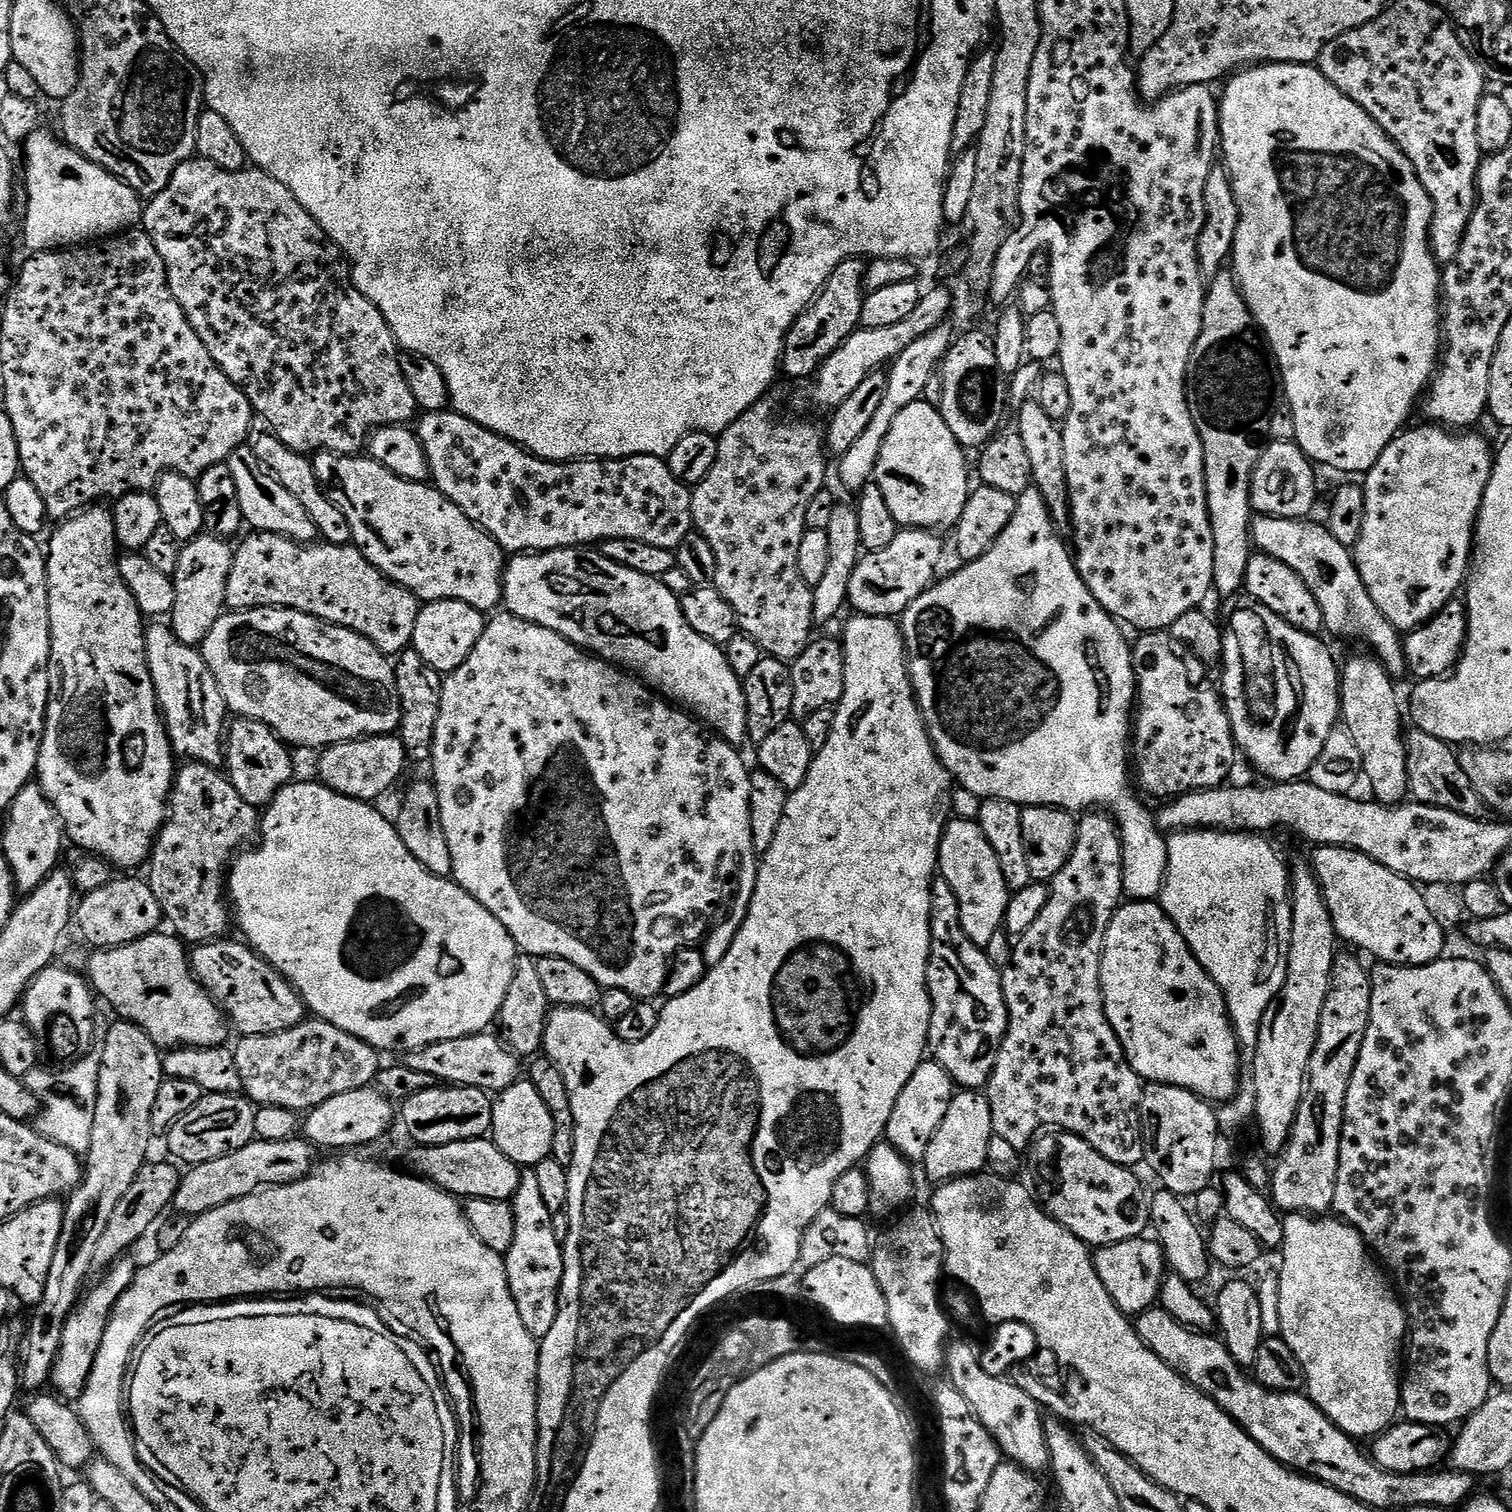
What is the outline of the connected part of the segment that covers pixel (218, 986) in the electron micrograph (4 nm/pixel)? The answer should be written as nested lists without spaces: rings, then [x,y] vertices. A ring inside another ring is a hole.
[[[221,938],[191,949],[190,963],[196,981],[212,995],[212,1001],[224,1013],[229,1025],[240,1036],[278,1034],[306,1019],[304,999],[293,984],[258,953],[239,939]]]

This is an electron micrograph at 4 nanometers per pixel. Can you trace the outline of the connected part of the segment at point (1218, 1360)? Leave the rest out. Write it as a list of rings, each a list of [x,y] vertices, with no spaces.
[[[1153,1306],[1135,1317],[1134,1327],[1136,1333],[1142,1338],[1142,1342],[1166,1366],[1183,1378],[1188,1384],[1194,1385],[1202,1394],[1206,1394],[1220,1407],[1226,1415],[1231,1416],[1237,1424],[1243,1428],[1254,1442],[1258,1442],[1260,1448],[1265,1448],[1279,1464],[1287,1466],[1313,1480],[1321,1480],[1332,1488],[1337,1488],[1342,1494],[1362,1502],[1369,1510],[1376,1508],[1404,1508],[1411,1510],[1414,1506],[1438,1506],[1441,1510],[1448,1508],[1459,1509],[1473,1495],[1473,1477],[1465,1472],[1455,1470],[1433,1470],[1430,1472],[1411,1472],[1410,1474],[1398,1474],[1382,1470],[1372,1459],[1371,1455],[1360,1453],[1361,1445],[1348,1436],[1344,1431],[1332,1422],[1313,1400],[1300,1392],[1275,1392],[1266,1386],[1259,1384],[1230,1354],[1230,1350],[1224,1345],[1223,1339],[1207,1332],[1198,1332],[1194,1328],[1182,1326],[1164,1308]]]

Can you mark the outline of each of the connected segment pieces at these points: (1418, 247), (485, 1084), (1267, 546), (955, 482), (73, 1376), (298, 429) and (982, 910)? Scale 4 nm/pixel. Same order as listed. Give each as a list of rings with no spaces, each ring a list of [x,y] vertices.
[[[1262,64],[1259,66],[1248,66],[1243,70],[1237,71],[1224,86],[1224,97],[1221,95],[1218,100],[1220,110],[1218,148],[1222,153],[1223,167],[1227,168],[1228,177],[1232,180],[1234,198],[1238,202],[1238,210],[1240,211],[1238,234],[1234,238],[1230,264],[1234,269],[1236,283],[1240,285],[1240,293],[1244,295],[1244,300],[1248,304],[1250,311],[1252,311],[1252,317],[1256,320],[1256,325],[1264,333],[1264,339],[1268,341],[1272,348],[1272,354],[1276,357],[1276,367],[1280,369],[1280,379],[1282,381],[1282,396],[1290,410],[1293,411],[1294,427],[1297,431],[1294,443],[1301,448],[1309,460],[1317,465],[1329,464],[1330,467],[1337,468],[1340,472],[1367,474],[1374,466],[1374,462],[1378,462],[1382,450],[1386,450],[1388,443],[1395,436],[1399,436],[1405,425],[1409,423],[1407,420],[1411,418],[1412,411],[1415,408],[1417,411],[1422,397],[1427,393],[1431,385],[1432,377],[1438,371],[1438,357],[1442,352],[1442,268],[1437,261],[1436,255],[1432,253],[1432,241],[1428,239],[1432,229],[1432,199],[1430,194],[1426,194],[1426,186],[1422,186],[1422,182],[1418,178],[1410,158],[1406,158],[1406,154],[1402,154],[1399,146],[1380,129],[1378,122],[1374,122],[1374,118],[1370,118],[1370,114],[1366,114],[1366,110],[1362,110],[1362,106],[1358,106],[1358,102],[1346,98],[1346,94],[1342,94],[1342,90],[1338,90],[1338,86],[1334,86],[1334,82],[1330,82],[1323,76],[1319,67],[1311,64]]]
[[[485,1030],[476,1032],[473,1036],[439,1040],[436,1044],[407,1053],[402,1063],[410,1070],[418,1070],[418,1074],[430,1074],[444,1086],[480,1088],[489,1094],[499,1094],[516,1083],[522,1072],[522,1064],[503,1039],[496,1034],[491,1036],[492,1034],[491,1031]]]
[[[1253,515],[1252,518],[1252,542],[1257,553],[1265,556],[1272,556],[1275,560],[1282,561],[1294,574],[1306,582],[1306,590],[1314,594],[1314,602],[1320,607],[1320,619],[1322,621],[1323,631],[1329,632],[1338,639],[1356,640],[1360,639],[1375,659],[1379,660],[1389,676],[1399,678],[1405,675],[1406,665],[1404,663],[1404,645],[1402,643],[1401,633],[1390,621],[1374,606],[1374,598],[1366,590],[1362,582],[1360,572],[1356,569],[1356,557],[1353,549],[1342,546],[1334,534],[1330,534],[1327,523],[1316,521],[1316,518],[1305,518],[1303,520],[1291,520],[1290,518],[1274,518],[1273,516]]]
[[[924,398],[916,400],[894,418],[894,426],[890,426],[886,442],[882,442],[882,454],[878,454],[874,482],[886,497],[886,506],[890,506],[890,514],[894,514],[897,525],[929,530],[951,529],[958,518],[962,518],[962,510],[968,501],[968,460],[964,457],[967,456],[965,449],[960,447],[954,434],[950,434],[950,426],[946,426],[939,407],[926,401]]]
[[[132,1258],[117,1260],[103,1273],[104,1278],[98,1284],[93,1288],[91,1285],[81,1295],[76,1308],[70,1314],[66,1322],[66,1330],[62,1330],[62,1346],[56,1355],[50,1381],[51,1387],[56,1387],[55,1391],[65,1401],[79,1401],[80,1395],[84,1393],[84,1387],[90,1378],[90,1370],[94,1370],[94,1358],[98,1358],[98,1346],[102,1346],[102,1334],[106,1334],[108,1320],[112,1317],[112,1311],[115,1310],[122,1294],[134,1282],[137,1271],[138,1264],[135,1264]]]
[[[187,160],[182,162],[182,166],[178,166],[178,170],[174,170],[168,185],[143,205],[142,228],[154,242],[166,266],[172,296],[178,306],[182,306],[190,326],[194,326],[198,338],[202,338],[206,350],[210,350],[210,358],[214,358],[226,378],[230,378],[230,382],[234,382],[234,386],[238,386],[246,394],[253,413],[266,418],[266,422],[274,426],[274,434],[278,434],[278,438],[282,438],[282,442],[286,442],[290,450],[305,454],[333,452],[339,456],[355,456],[365,451],[369,436],[377,428],[385,428],[391,424],[408,426],[417,419],[418,409],[414,394],[410,394],[410,386],[402,374],[402,349],[396,343],[396,335],[390,330],[378,306],[367,300],[352,283],[352,265],[348,263],[342,249],[324,233],[318,222],[314,222],[306,206],[302,206],[302,202],[298,202],[298,198],[294,198],[294,194],[290,194],[290,190],[286,190],[286,186],[282,186],[278,178],[261,172],[255,166],[244,168],[240,172],[231,172],[214,166],[214,162],[209,160]]]
[[[952,818],[945,824],[938,872],[950,890],[954,890],[954,898],[958,898],[960,929],[966,938],[970,938],[970,942],[987,949],[990,938],[1003,929],[1010,889],[1006,886],[998,854],[994,854],[994,846],[990,846],[977,821]]]

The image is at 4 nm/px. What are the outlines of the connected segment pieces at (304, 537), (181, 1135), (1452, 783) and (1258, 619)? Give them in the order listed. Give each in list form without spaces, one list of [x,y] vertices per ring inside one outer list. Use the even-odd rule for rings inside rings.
[[[245,446],[234,450],[226,462],[234,474],[238,502],[242,506],[244,523],[249,529],[285,536],[299,544],[310,544],[317,539],[318,533],[314,522],[310,522],[310,514],[306,514],[306,509],[295,500],[290,490],[286,490],[286,486],[282,486],[266,471],[250,449]]]
[[[205,1094],[198,1106],[194,1106],[194,1110],[188,1111],[183,1118],[178,1118],[178,1122],[174,1122],[174,1126],[166,1134],[168,1148],[172,1151],[171,1159],[181,1165],[191,1166],[214,1162],[214,1158],[242,1150],[242,1146],[257,1139],[254,1130],[256,1110],[257,1105],[243,1094]]]
[[[1413,727],[1411,731],[1406,736],[1408,791],[1411,799],[1417,804],[1450,810],[1454,814],[1483,817],[1486,812],[1484,799],[1476,793],[1470,778],[1466,778],[1466,770],[1462,770],[1457,749],[1418,727]]]
[[[1248,602],[1245,608],[1236,608],[1228,616],[1228,625],[1225,623],[1222,628],[1224,634],[1224,654],[1222,665],[1224,664],[1224,681],[1218,685],[1224,701],[1224,709],[1228,712],[1230,726],[1232,727],[1232,737],[1236,740],[1236,747],[1244,756],[1261,772],[1262,775],[1268,776],[1272,782],[1287,782],[1289,780],[1299,780],[1307,777],[1315,763],[1319,762],[1319,755],[1322,754],[1326,740],[1330,738],[1332,731],[1338,728],[1340,715],[1340,674],[1341,669],[1338,667],[1338,660],[1332,657],[1332,652],[1319,639],[1319,635],[1311,632],[1303,632],[1294,626],[1290,626],[1274,610],[1255,602]]]

